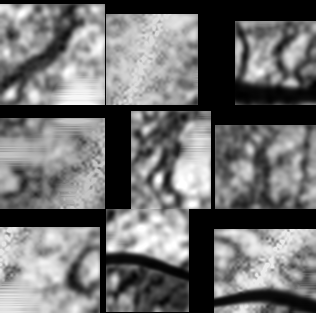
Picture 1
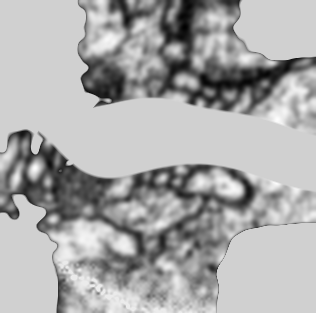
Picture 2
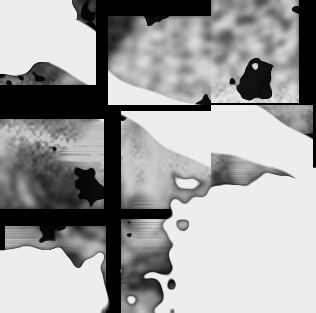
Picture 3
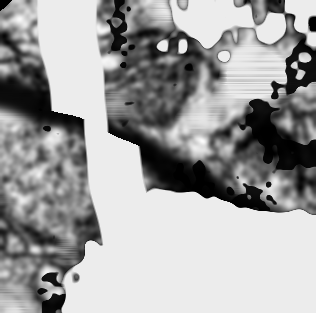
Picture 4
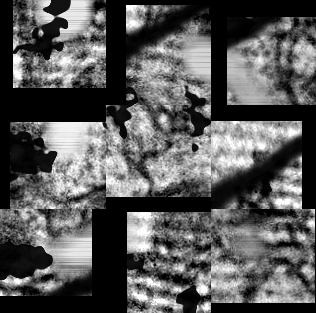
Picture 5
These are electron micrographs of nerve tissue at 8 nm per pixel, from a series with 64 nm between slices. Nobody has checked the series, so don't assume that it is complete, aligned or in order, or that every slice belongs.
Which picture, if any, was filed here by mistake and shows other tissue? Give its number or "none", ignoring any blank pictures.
3

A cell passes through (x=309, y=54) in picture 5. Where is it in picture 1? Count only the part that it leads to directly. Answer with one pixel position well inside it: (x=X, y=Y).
(x=218, y=256)

